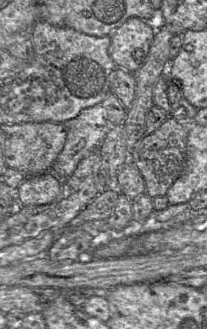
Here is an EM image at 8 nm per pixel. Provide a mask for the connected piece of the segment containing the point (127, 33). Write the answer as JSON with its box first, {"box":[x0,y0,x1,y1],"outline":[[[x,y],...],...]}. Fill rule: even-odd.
{"box":[109,19,157,73],"outline":[[[127,19],[110,36],[109,55],[116,64],[130,73],[144,63],[157,30],[157,20]]]}

